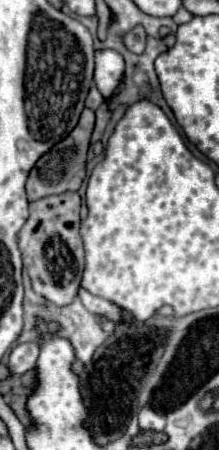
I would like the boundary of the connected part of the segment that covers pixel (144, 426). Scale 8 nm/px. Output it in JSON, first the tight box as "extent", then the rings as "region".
{"extent":[139,406,165,432],"region":[[[147,406],[139,412],[139,426],[141,426],[141,430],[161,432],[165,428],[165,414]]]}

